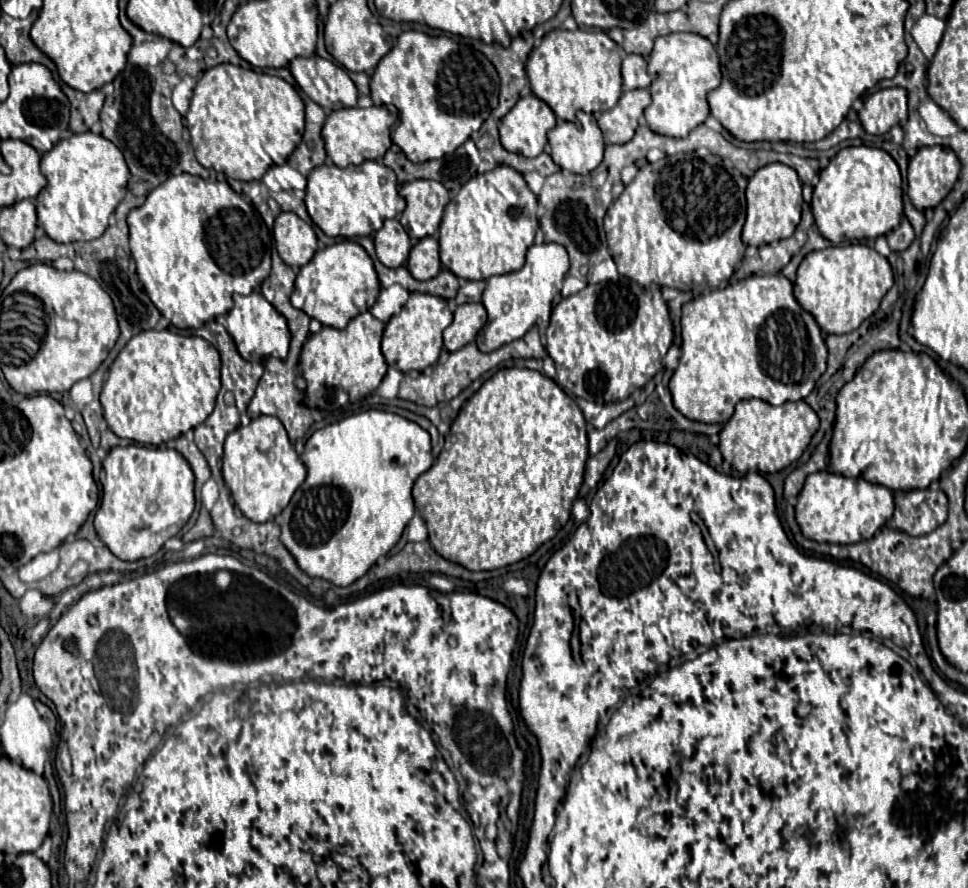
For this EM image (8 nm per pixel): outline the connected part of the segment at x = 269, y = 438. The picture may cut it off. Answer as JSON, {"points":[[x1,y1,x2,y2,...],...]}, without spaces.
{"points":[[259,416,249,426,233,430,225,438,221,470,237,508,253,522,273,520,305,480,305,466,289,442,281,420,275,416]]}

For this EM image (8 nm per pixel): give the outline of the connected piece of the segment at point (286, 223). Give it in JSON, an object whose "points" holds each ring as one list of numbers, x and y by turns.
{"points":[[281,212,275,218,273,236,281,260,295,270,305,266,317,250,313,228,299,216,293,216,293,212]]}

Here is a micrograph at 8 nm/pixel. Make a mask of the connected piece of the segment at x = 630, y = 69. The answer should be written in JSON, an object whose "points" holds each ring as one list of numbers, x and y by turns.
{"points":[[627,54,623,58,623,90,647,88,651,84,651,76,647,74,647,62,639,54]]}

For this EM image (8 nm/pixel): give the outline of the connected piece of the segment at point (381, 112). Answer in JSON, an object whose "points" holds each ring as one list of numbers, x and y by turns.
{"points":[[393,105,371,106,371,108,341,108,333,110,321,130,325,152,331,162,339,168,361,164,365,160,381,160,391,146,391,128,398,121,398,110]]}

